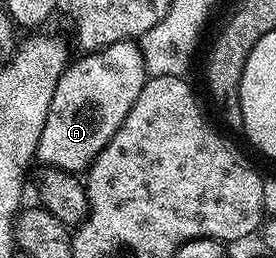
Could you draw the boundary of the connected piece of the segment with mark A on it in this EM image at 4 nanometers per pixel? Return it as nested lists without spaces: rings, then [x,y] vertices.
[[[132,40],[78,57],[66,66],[55,86],[55,98],[51,98],[36,154],[42,165],[74,174],[88,170],[103,146],[115,138],[115,130],[123,126],[123,118],[135,106],[135,98],[139,98],[147,79],[141,45]]]

